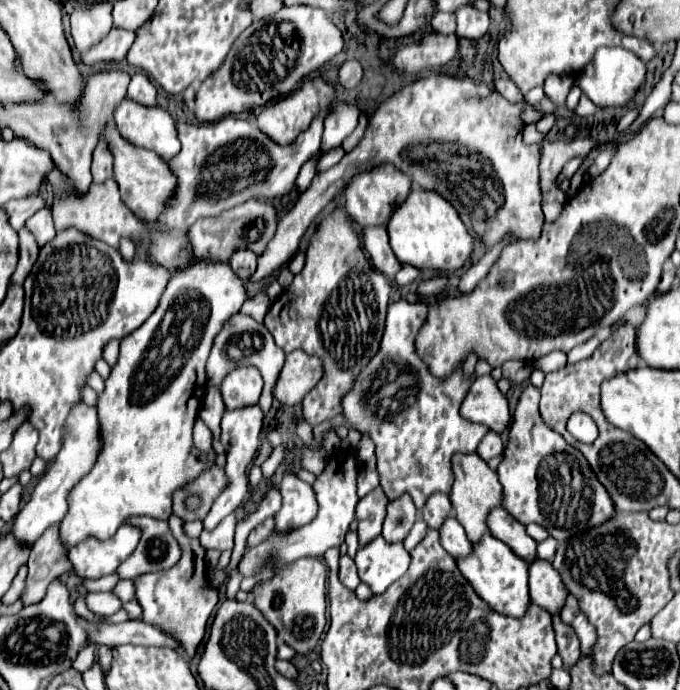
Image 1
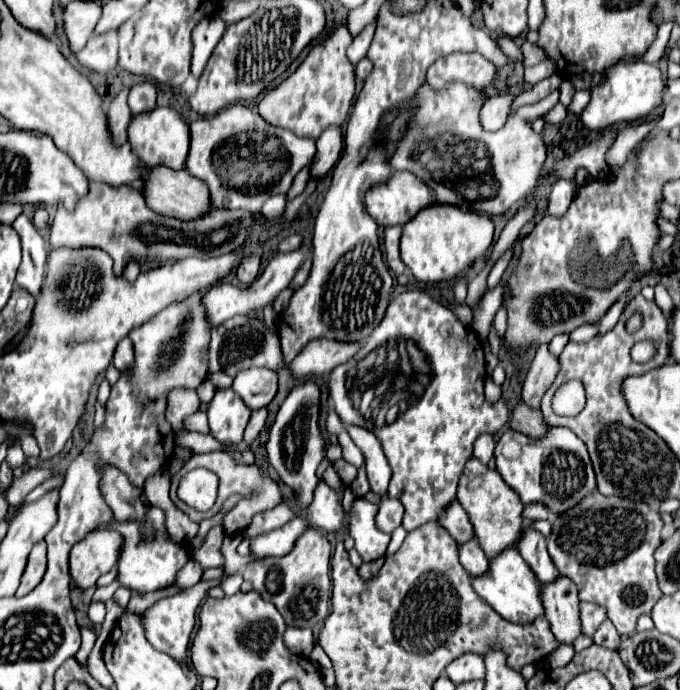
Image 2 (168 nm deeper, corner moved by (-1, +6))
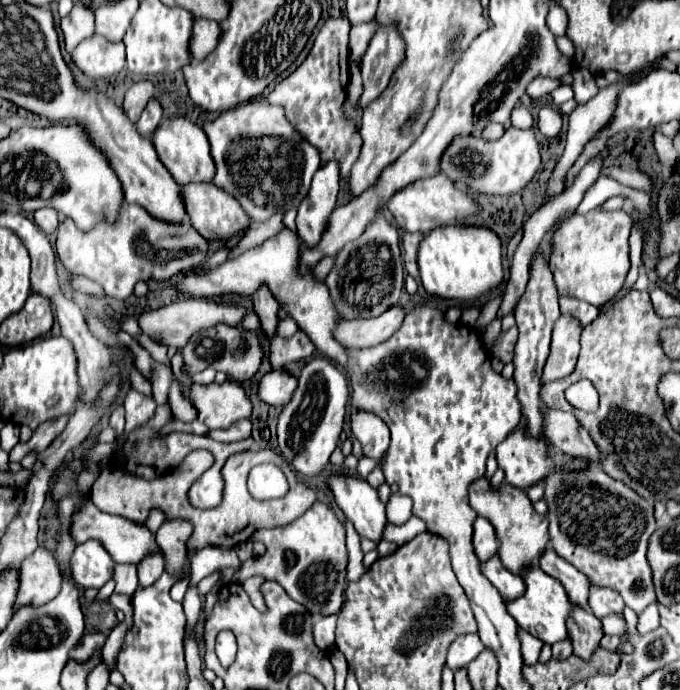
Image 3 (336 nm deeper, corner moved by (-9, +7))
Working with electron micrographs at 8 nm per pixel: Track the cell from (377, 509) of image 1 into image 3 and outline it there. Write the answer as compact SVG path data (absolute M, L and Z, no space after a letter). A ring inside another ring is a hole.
M354 412L352 414L352 432L360 440L364 456L384 462L390 444L388 426L372 412Z

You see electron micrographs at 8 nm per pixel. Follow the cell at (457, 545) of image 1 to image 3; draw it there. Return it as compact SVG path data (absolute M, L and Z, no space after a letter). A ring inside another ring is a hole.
M492 556L486 562L480 562L480 572L484 572L484 576L492 582L492 586L502 594L504 600L512 600L524 594L524 582L520 576L508 572L502 564L498 556Z

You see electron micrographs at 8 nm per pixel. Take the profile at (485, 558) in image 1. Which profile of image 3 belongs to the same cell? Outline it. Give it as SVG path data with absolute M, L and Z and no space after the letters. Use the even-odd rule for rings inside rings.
M530 564L528 568L524 568L520 578L524 580L526 590L524 590L524 596L504 602L508 614L518 622L518 626L522 630L530 632L532 636L540 638L546 644L554 644L554 642L560 642L560 640L568 638L564 622L566 622L566 618L570 614L572 604L570 604L564 588L562 588L562 584L556 578L548 576L546 572L542 572L536 564Z

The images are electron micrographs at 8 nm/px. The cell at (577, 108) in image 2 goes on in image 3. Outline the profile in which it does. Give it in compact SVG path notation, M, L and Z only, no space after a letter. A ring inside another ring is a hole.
M576 68L572 74L574 74L574 84L572 84L572 88L574 88L574 100L578 104L586 104L590 98L596 96L598 84L596 84L594 76L588 70Z

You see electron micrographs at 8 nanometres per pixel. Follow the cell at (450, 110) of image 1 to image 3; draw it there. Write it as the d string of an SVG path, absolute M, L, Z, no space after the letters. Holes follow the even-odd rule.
M510 126L504 132L504 138L490 142L484 138L460 136L460 140L454 140L454 144L448 146L448 152L440 158L440 172L448 174L448 178L462 190L468 188L478 194L512 196L522 192L532 182L540 170L540 164L540 144L534 136L534 130L518 130Z

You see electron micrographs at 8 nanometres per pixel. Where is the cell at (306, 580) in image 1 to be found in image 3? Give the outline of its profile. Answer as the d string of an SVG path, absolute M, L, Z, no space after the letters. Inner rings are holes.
M314 502L298 520L286 524L286 528L262 530L260 540L264 540L266 544L266 554L242 562L242 568L236 576L238 580L246 580L252 576L276 580L288 592L288 596L292 596L292 600L304 604L308 612L312 612L312 618L332 616L342 608L346 590L344 570L348 562L346 530L326 504ZM310 570L316 572L308 574Z

